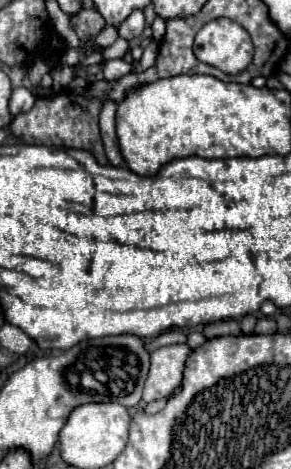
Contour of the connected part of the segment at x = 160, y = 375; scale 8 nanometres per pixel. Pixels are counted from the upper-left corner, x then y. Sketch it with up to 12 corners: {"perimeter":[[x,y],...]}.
{"perimeter":[[188,345],[150,355],[144,403],[168,397],[180,385]]}

